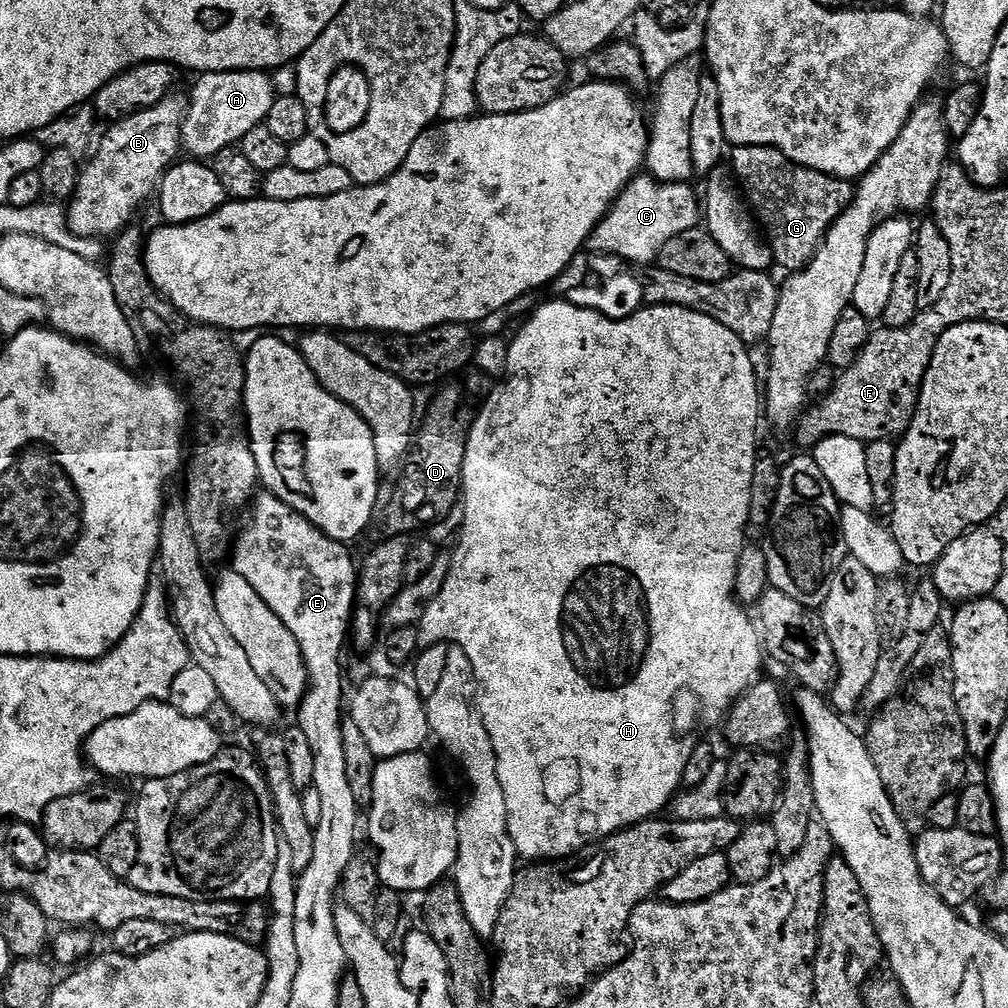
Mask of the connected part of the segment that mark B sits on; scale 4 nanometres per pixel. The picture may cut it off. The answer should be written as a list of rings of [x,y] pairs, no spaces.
[[[169,94],[153,108],[125,116],[109,127],[112,129],[101,138],[92,161],[81,167],[76,193],[67,201],[67,227],[71,233],[109,237],[119,234],[129,227],[140,203],[157,191],[165,172],[182,152],[186,100],[176,95]]]

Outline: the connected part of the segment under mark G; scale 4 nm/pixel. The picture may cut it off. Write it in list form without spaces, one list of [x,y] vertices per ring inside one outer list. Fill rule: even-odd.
[[[770,144],[733,147],[730,160],[731,156],[730,167],[739,187],[772,245],[773,261],[788,268],[789,273],[803,270],[814,258],[832,223],[851,204],[853,185],[837,176],[795,164]]]

